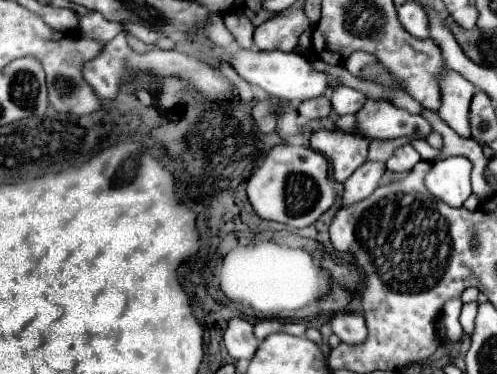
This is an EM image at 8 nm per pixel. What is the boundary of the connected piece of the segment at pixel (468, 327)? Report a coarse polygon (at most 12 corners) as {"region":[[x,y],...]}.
{"region":[[464,303],[460,313],[462,329],[470,335],[474,329],[476,303]]}

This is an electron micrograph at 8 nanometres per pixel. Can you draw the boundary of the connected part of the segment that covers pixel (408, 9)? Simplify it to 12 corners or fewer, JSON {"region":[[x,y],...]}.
{"region":[[418,1],[398,9],[402,27],[418,39],[430,37],[428,13]]}

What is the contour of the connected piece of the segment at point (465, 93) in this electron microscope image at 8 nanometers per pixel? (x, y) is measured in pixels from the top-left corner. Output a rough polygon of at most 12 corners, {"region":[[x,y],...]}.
{"region":[[456,71],[440,77],[438,115],[470,139],[468,111],[476,87]]}

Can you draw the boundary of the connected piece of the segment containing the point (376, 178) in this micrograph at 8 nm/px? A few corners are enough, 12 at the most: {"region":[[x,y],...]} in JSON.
{"region":[[362,163],[344,183],[344,205],[366,199],[386,165]]}

